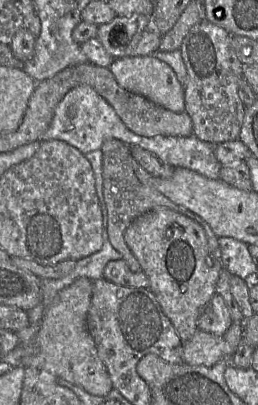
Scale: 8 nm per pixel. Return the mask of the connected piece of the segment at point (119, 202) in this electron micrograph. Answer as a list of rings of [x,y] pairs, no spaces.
[[[114,150],[103,154],[102,177],[103,196],[108,215],[107,234],[109,242],[122,255],[122,259],[126,261],[131,271],[139,272],[141,266],[124,241],[125,230],[137,217],[155,209],[169,209],[197,222],[206,234],[211,257],[220,261],[221,250],[218,237],[213,233],[208,223],[193,212],[176,205],[160,193],[152,184],[153,176],[137,163],[129,150]]]

